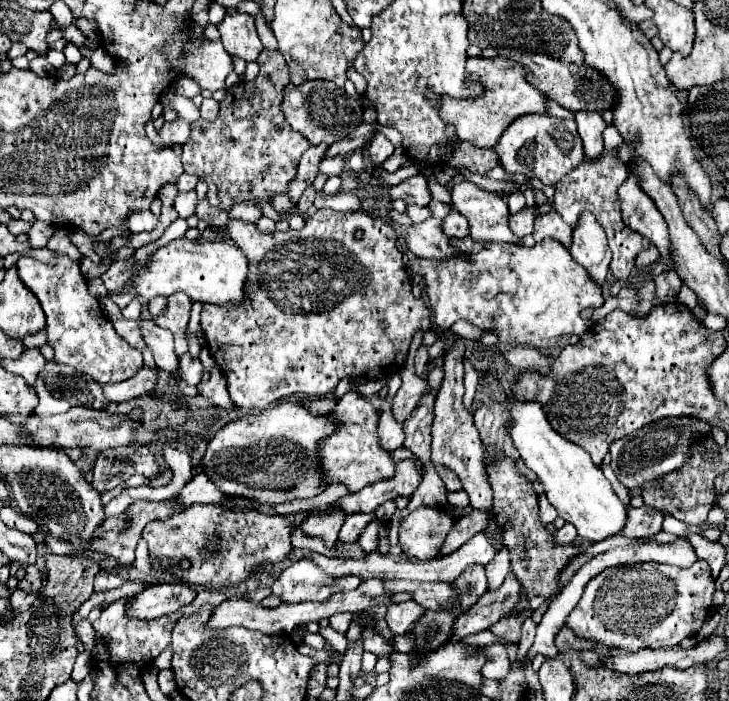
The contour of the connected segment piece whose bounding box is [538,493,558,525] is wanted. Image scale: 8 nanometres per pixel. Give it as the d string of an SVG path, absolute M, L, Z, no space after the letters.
M544 493L538 497L538 505L540 505L540 519L542 519L542 523L546 525L546 523L554 523L554 519L558 517L558 513L556 513L556 509L548 503L548 499L544 497Z

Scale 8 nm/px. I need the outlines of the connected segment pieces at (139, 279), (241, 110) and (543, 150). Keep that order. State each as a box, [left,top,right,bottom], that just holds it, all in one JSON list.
[[134,239,248,305],[184,49,310,209],[496,115,584,185]]

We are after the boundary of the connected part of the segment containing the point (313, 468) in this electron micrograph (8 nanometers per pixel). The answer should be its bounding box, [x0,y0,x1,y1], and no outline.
[202,401,334,503]

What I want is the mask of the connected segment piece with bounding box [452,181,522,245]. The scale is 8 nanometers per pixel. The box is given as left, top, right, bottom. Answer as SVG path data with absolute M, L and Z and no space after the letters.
M464 181L452 189L452 207L468 219L474 241L522 243L508 227L510 211L502 197Z

